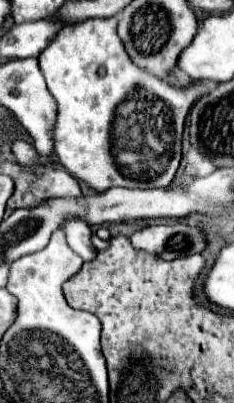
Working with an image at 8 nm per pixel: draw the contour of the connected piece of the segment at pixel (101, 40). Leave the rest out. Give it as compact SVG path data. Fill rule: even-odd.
M113 16L113 18L91 18L91 20L85 20L85 22L69 24L67 28L63 28L57 34L57 38L51 42L51 46L41 52L39 66L41 66L41 72L45 74L47 88L49 88L49 92L53 94L53 98L57 102L57 122L55 122L55 128L53 128L53 152L55 152L57 160L71 174L75 174L77 178L81 178L83 182L87 182L97 192L105 192L105 190L109 190L113 186L123 186L123 188L167 188L171 184L171 180L173 180L173 176L175 176L175 172L179 168L179 162L181 162L181 138L183 138L185 118L187 118L193 102L197 98L209 94L211 84L209 86L205 86L205 84L191 84L191 86L185 86L185 88L171 86L169 82L153 78L145 70L137 68L131 62L129 54L125 52L125 46L121 42L121 38L117 36L117 16Z

